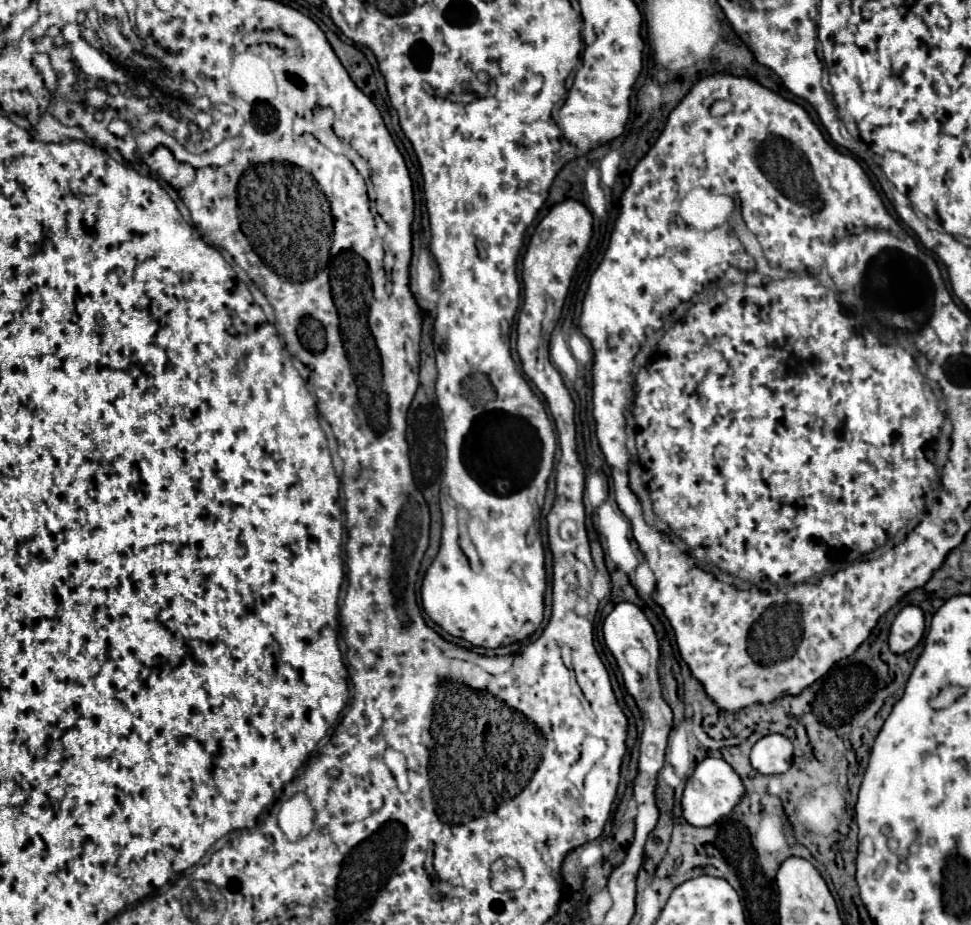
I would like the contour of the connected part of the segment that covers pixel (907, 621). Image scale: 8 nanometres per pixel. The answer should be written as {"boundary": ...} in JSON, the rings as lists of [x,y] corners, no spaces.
{"boundary":[[[917,605],[903,607],[895,621],[891,623],[889,631],[889,647],[893,653],[907,653],[911,651],[925,631],[925,617]]]}

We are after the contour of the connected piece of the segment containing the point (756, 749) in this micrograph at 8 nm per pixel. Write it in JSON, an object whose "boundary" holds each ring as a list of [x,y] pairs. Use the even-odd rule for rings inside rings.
{"boundary":[[[771,733],[761,737],[751,749],[751,765],[763,773],[785,773],[793,761],[793,745],[787,737],[779,733]]]}

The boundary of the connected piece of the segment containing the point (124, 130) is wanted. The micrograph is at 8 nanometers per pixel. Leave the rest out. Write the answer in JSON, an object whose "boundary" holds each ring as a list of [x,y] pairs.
{"boundary":[[[113,119],[108,125],[108,130],[118,136],[122,137],[124,134],[127,134],[131,131],[131,126],[128,122],[122,121],[121,119]]]}

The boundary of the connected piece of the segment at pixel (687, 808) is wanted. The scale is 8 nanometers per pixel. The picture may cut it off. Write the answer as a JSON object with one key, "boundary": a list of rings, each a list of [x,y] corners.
{"boundary":[[[705,759],[697,765],[695,773],[691,775],[691,779],[685,785],[685,793],[683,793],[683,801],[681,801],[683,817],[695,827],[711,827],[721,817],[729,815],[739,805],[743,795],[745,795],[743,781],[727,761]]]}

